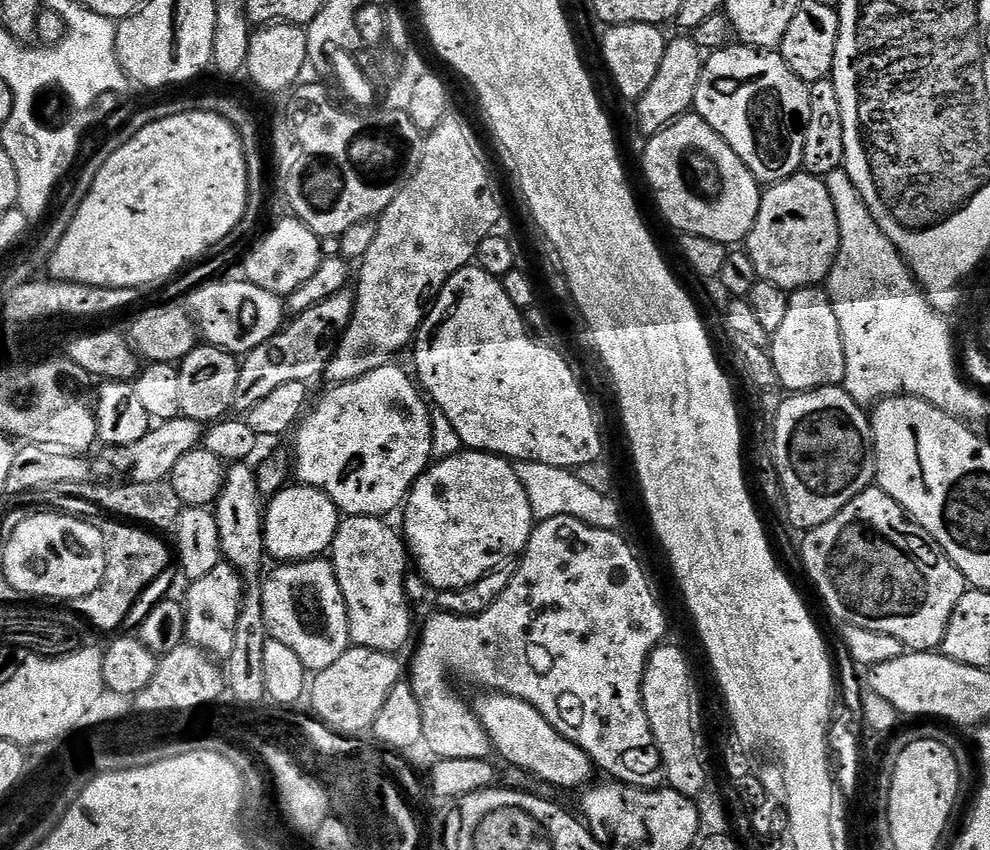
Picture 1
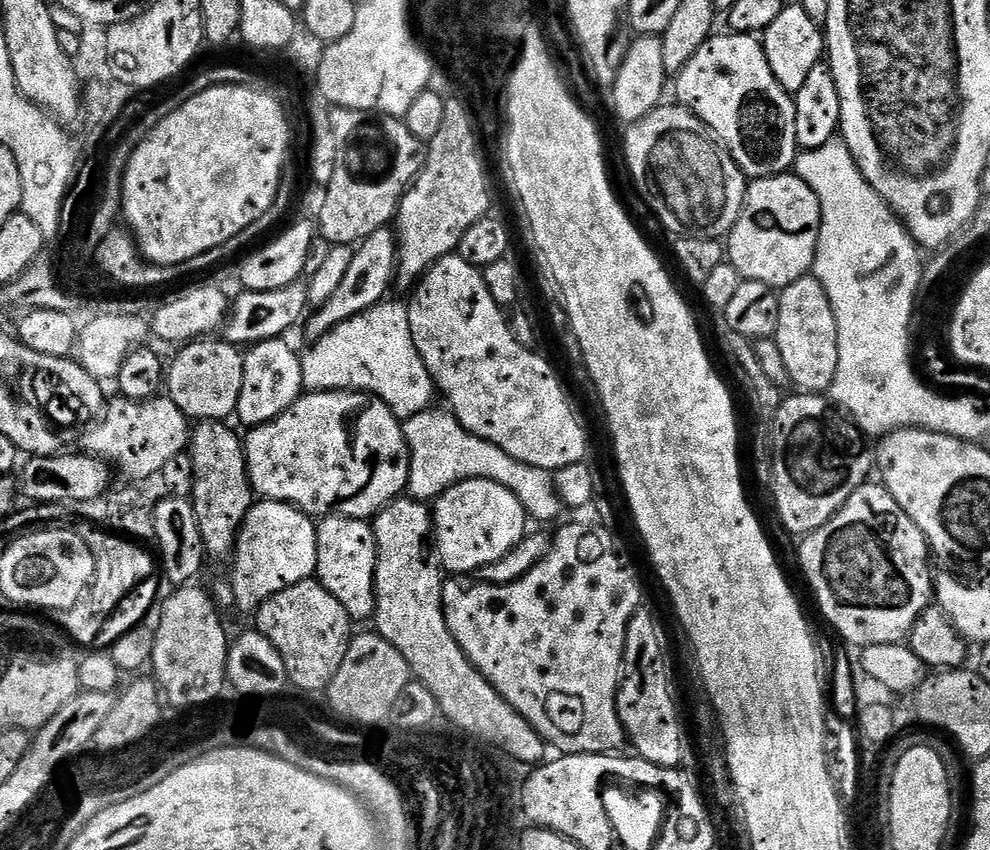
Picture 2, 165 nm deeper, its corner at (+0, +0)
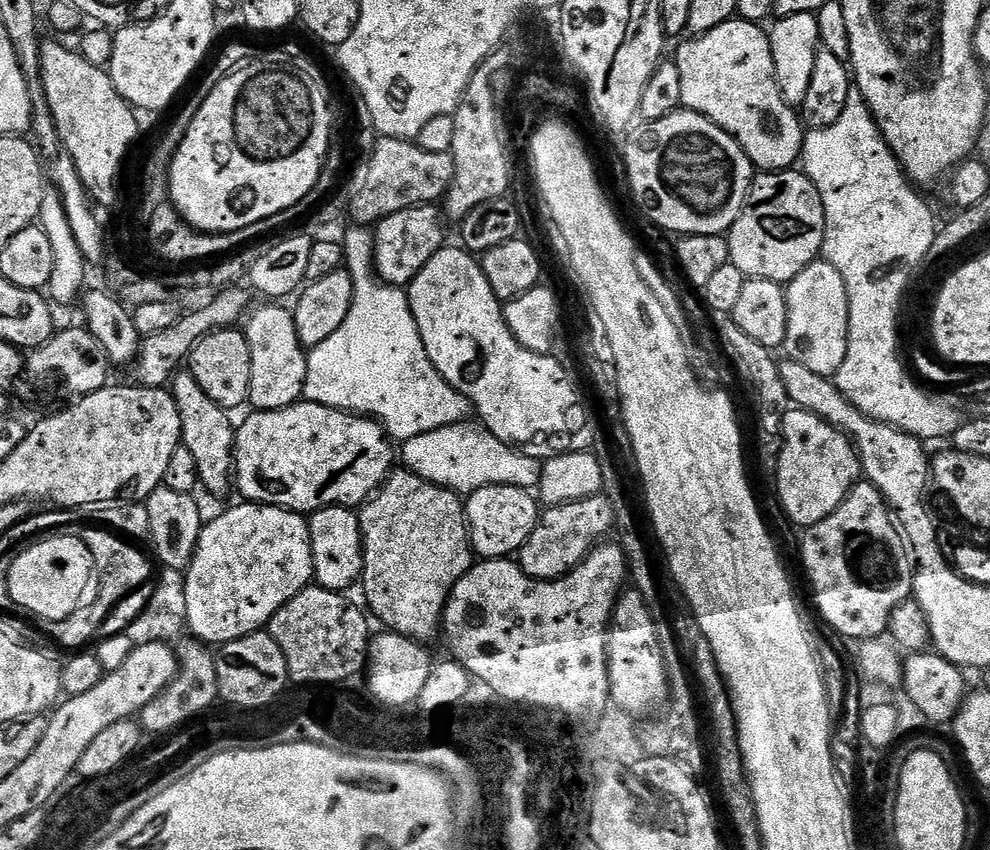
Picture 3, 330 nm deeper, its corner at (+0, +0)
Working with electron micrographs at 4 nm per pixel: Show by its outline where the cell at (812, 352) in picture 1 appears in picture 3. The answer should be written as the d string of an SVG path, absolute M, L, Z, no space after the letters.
M815 260L789 281L785 296L787 298L787 332L783 346L785 355L791 360L801 362L802 366L814 371L814 374L835 377L842 362L845 361L849 342L849 306L845 280L827 261Z

